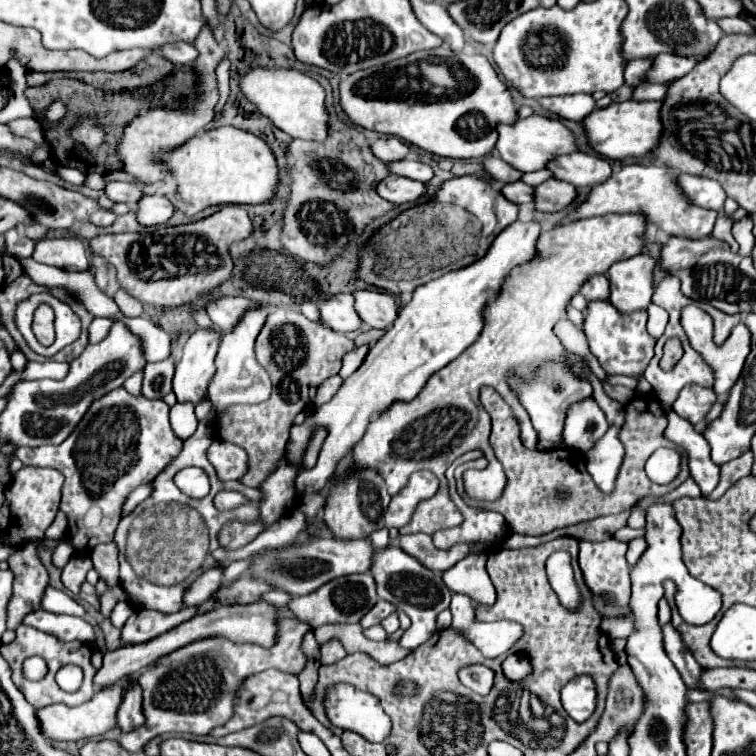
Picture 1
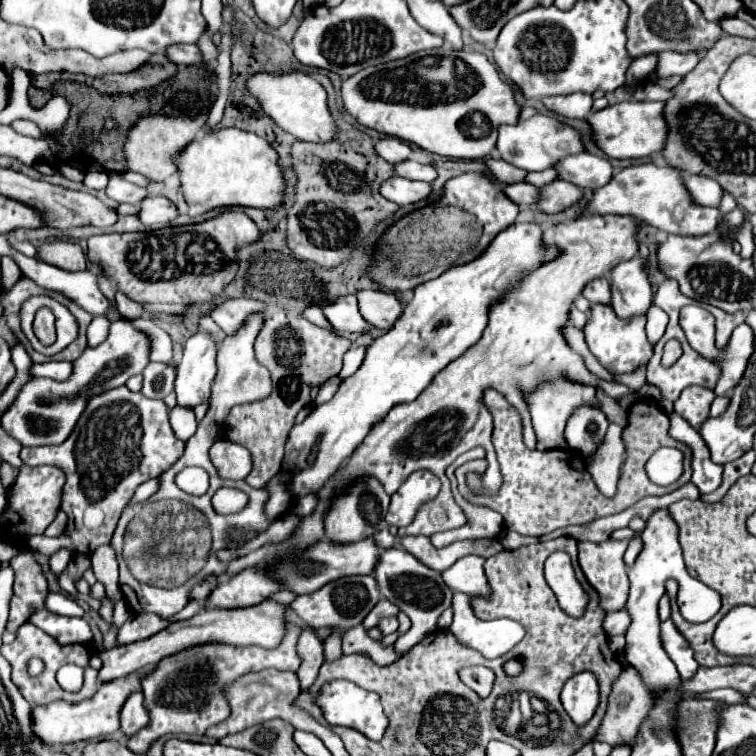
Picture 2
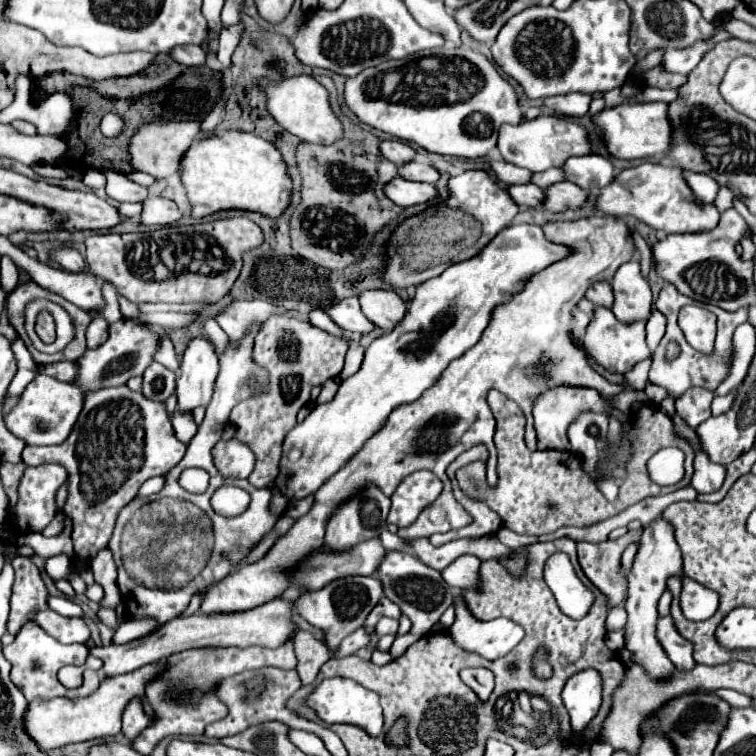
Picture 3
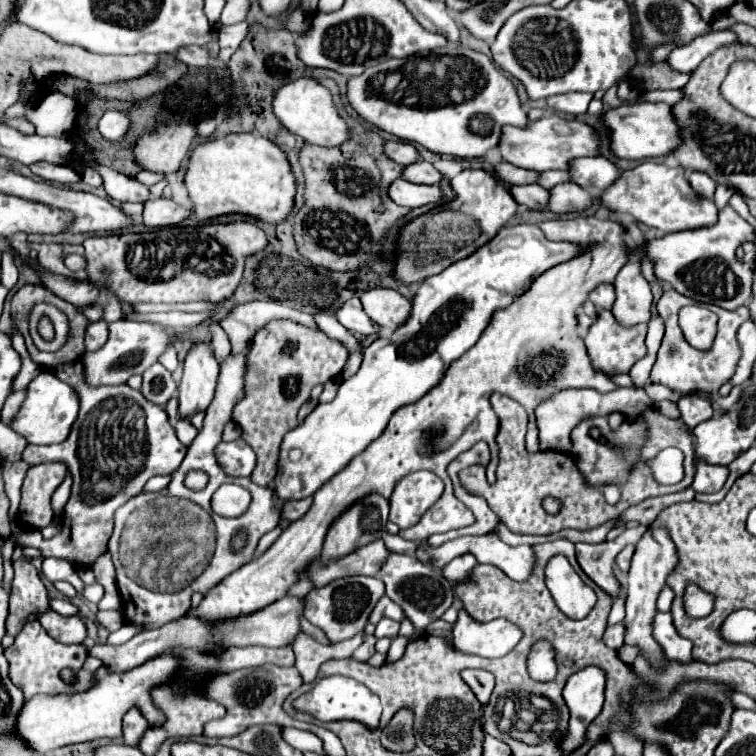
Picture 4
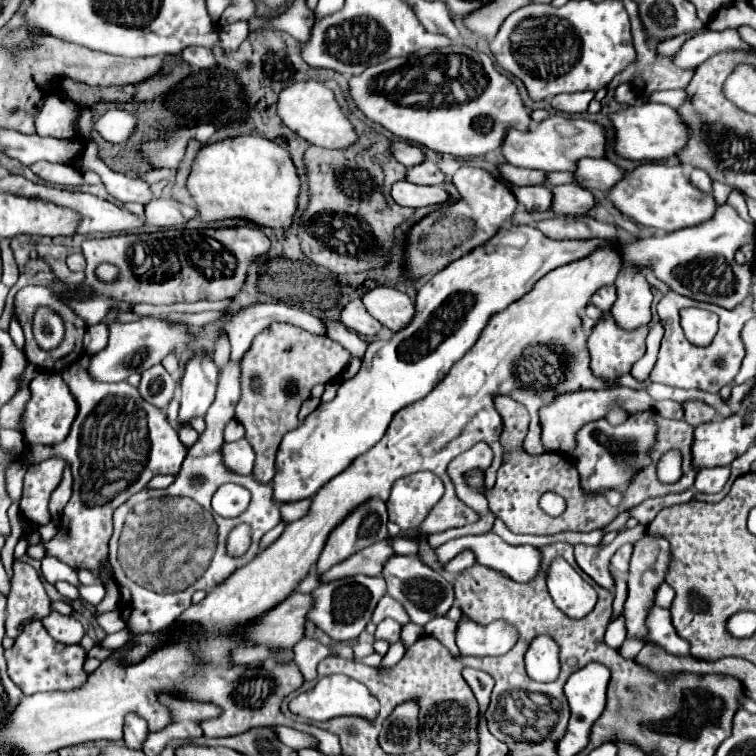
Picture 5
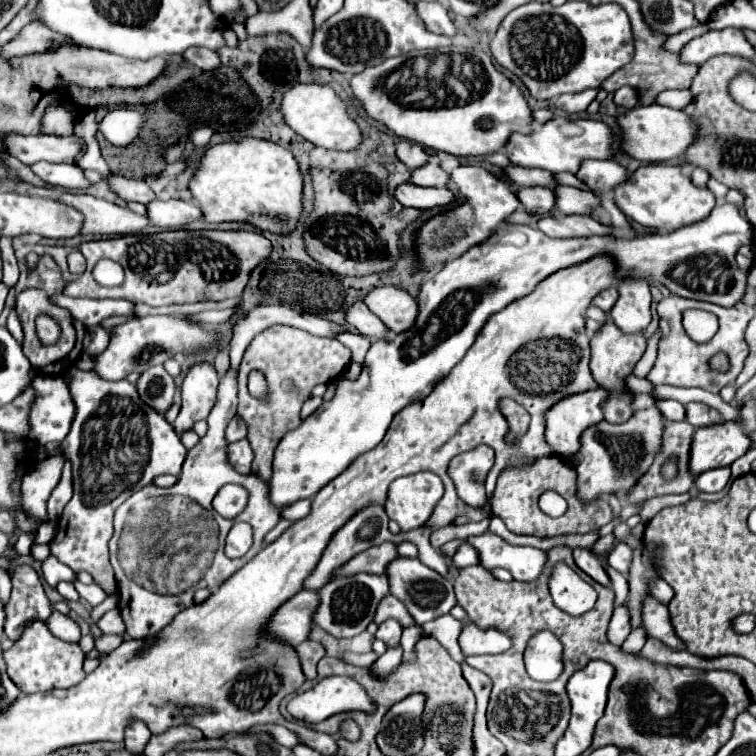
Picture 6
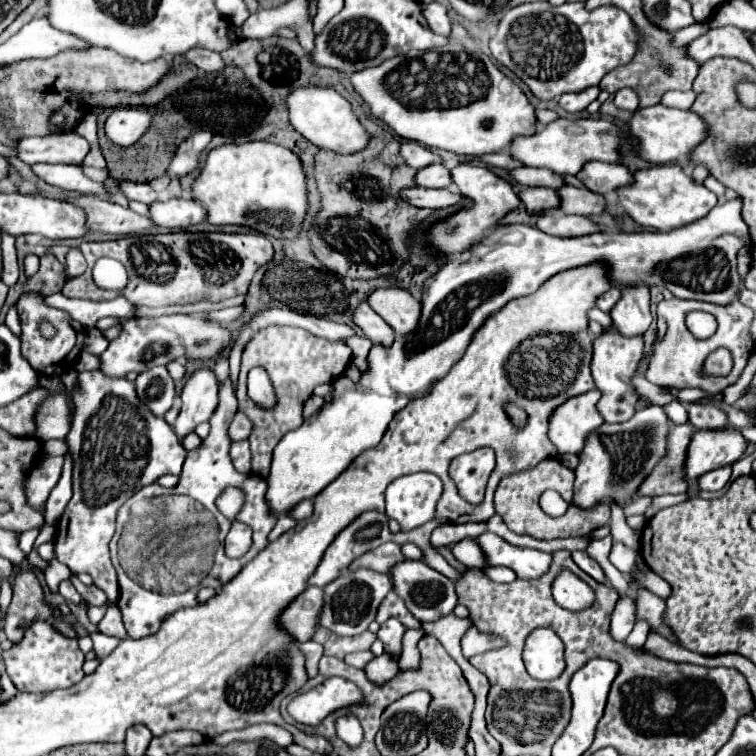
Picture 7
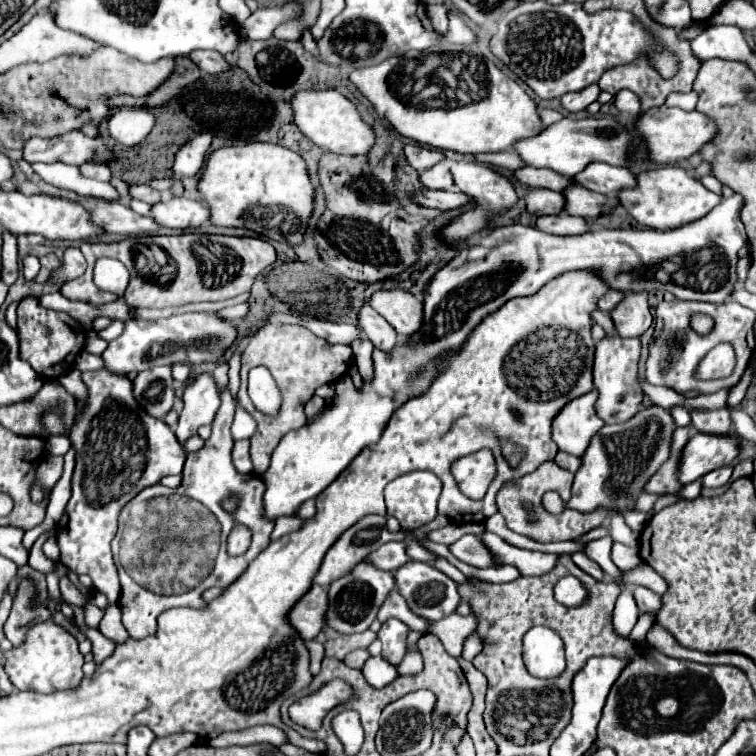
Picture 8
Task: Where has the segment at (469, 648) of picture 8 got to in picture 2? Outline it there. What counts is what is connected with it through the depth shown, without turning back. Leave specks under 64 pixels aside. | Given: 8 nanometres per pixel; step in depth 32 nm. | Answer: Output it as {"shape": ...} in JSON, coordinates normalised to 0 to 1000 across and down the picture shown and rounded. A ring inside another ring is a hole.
{"shape":[[[601,788],[601,823],[593,831],[611,854],[632,860],[640,870],[661,870],[675,862],[690,844],[693,831],[683,821],[661,817],[638,823],[627,815],[616,788]]]}

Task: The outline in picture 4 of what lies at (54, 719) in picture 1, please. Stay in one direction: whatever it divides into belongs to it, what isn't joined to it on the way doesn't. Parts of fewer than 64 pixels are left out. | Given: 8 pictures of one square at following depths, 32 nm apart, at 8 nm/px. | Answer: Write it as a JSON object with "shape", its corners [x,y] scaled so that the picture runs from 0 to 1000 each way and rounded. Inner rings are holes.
{"shape":[[[238,860],[209,865],[206,870],[185,878],[183,884],[167,886],[167,889],[146,886],[140,878],[135,878],[124,889],[124,905],[111,915],[71,918],[71,921],[50,918],[45,923],[32,926],[32,934],[24,942],[24,952],[21,952],[21,974],[48,997],[61,997],[66,992],[74,992],[90,984],[119,981],[130,976],[159,976],[161,974],[161,947],[172,937],[183,937],[185,944],[196,952],[198,963],[206,963],[217,958],[220,947],[201,929],[198,913],[206,907],[230,902],[241,884],[243,884],[243,876],[241,876]]]}

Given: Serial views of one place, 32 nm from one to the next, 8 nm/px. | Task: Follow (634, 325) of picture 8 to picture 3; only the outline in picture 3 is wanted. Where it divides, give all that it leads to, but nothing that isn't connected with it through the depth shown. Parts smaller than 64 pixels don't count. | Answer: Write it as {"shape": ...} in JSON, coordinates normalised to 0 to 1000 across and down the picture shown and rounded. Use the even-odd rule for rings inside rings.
{"shape":[[[833,344],[823,349],[810,370],[812,378],[812,418],[825,426],[836,429],[844,423],[857,423],[862,410],[862,386],[857,370],[847,360],[847,347]]]}

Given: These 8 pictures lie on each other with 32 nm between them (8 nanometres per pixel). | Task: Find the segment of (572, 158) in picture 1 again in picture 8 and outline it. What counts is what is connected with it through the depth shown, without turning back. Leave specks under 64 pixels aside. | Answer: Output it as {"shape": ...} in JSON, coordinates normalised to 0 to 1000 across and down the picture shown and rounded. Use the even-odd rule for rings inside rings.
{"shape":[[[786,214],[772,228],[762,230],[762,241],[778,251],[810,257],[828,249],[839,249],[841,233],[833,228],[833,222],[815,222],[799,214]]]}

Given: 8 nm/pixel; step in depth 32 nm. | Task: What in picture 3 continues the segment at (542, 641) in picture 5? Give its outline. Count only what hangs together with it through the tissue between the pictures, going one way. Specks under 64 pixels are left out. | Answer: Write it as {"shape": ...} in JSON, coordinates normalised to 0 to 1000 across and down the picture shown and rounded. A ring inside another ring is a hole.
{"shape":[[[712,857],[712,862],[706,865],[704,886],[706,886],[709,897],[728,897],[730,894],[730,881],[725,876],[725,862],[720,857]]]}

